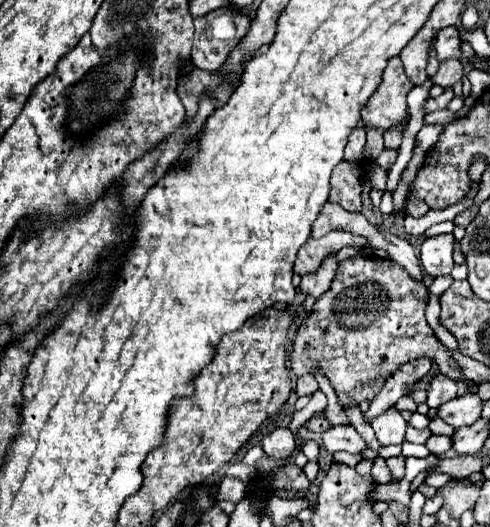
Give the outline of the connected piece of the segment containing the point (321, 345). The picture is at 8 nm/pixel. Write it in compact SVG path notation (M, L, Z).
M371 256L341 262L331 288L315 300L311 314L297 328L291 370L295 376L305 376L311 368L319 366L335 388L341 406L373 400L381 392L387 376L417 356L435 360L439 372L453 380L463 378L459 366L427 324L427 300L427 288L411 280L389 258Z

